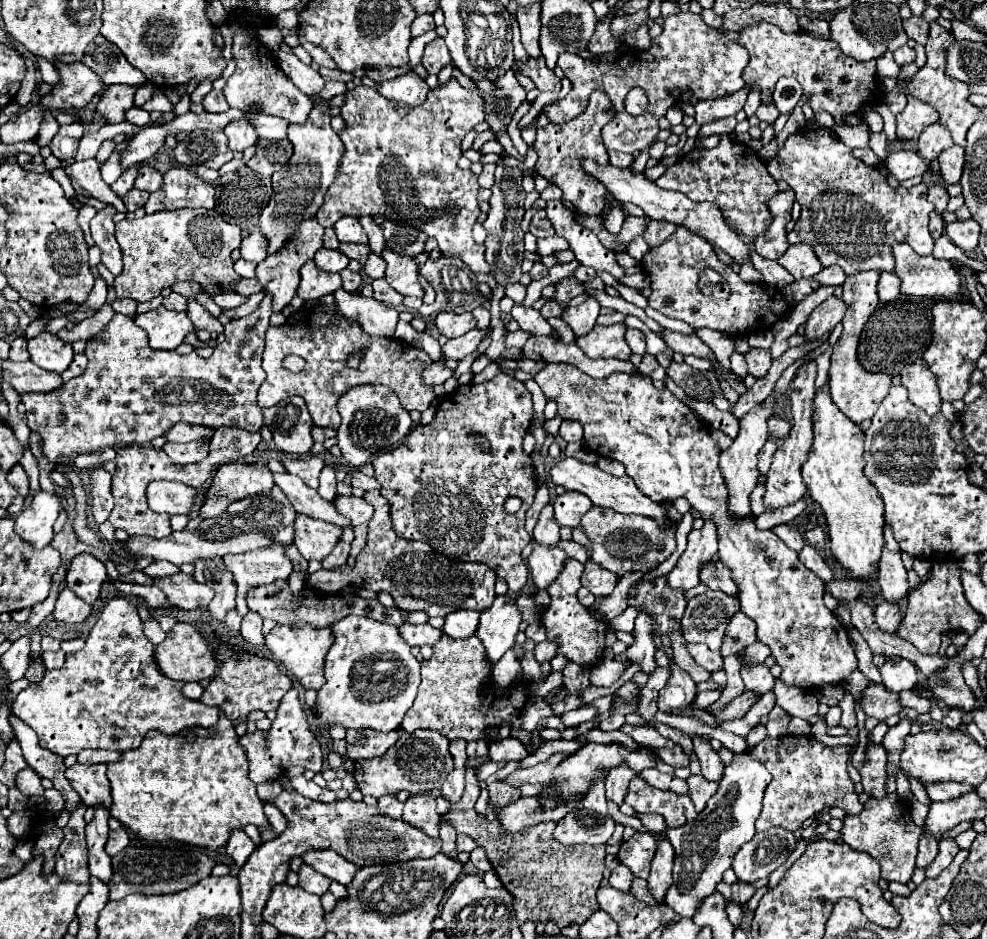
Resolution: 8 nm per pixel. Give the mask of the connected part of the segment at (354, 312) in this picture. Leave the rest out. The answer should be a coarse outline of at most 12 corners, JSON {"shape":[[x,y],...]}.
{"shape":[[333,296],[343,316],[357,320],[367,334],[393,338],[395,308],[375,298]]}

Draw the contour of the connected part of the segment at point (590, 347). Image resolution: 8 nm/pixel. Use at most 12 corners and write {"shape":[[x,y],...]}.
{"shape":[[625,324],[595,326],[575,344],[589,358],[631,356]]}

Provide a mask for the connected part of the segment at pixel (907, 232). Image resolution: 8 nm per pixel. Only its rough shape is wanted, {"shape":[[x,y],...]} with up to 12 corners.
{"shape":[[829,130],[767,164],[823,266],[893,272],[929,256],[927,184],[891,188]]}

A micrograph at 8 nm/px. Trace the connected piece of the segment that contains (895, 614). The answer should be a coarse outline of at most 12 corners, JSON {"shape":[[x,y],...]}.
{"shape":[[893,602],[875,608],[883,632],[895,632],[901,622],[901,608]]}

